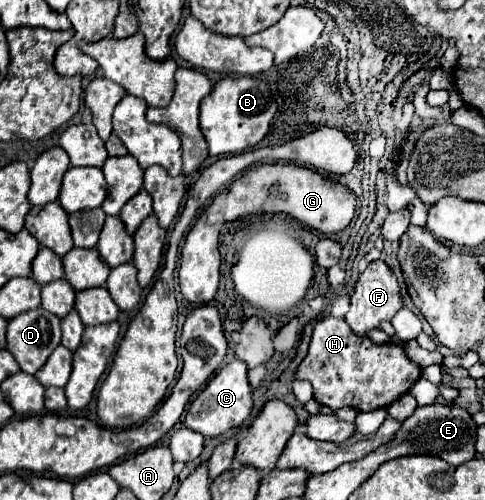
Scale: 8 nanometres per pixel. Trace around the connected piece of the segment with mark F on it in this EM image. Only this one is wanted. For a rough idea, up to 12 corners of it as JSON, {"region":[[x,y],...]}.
{"region":[[384,260],[358,278],[346,322],[356,334],[380,328],[402,308]]}

